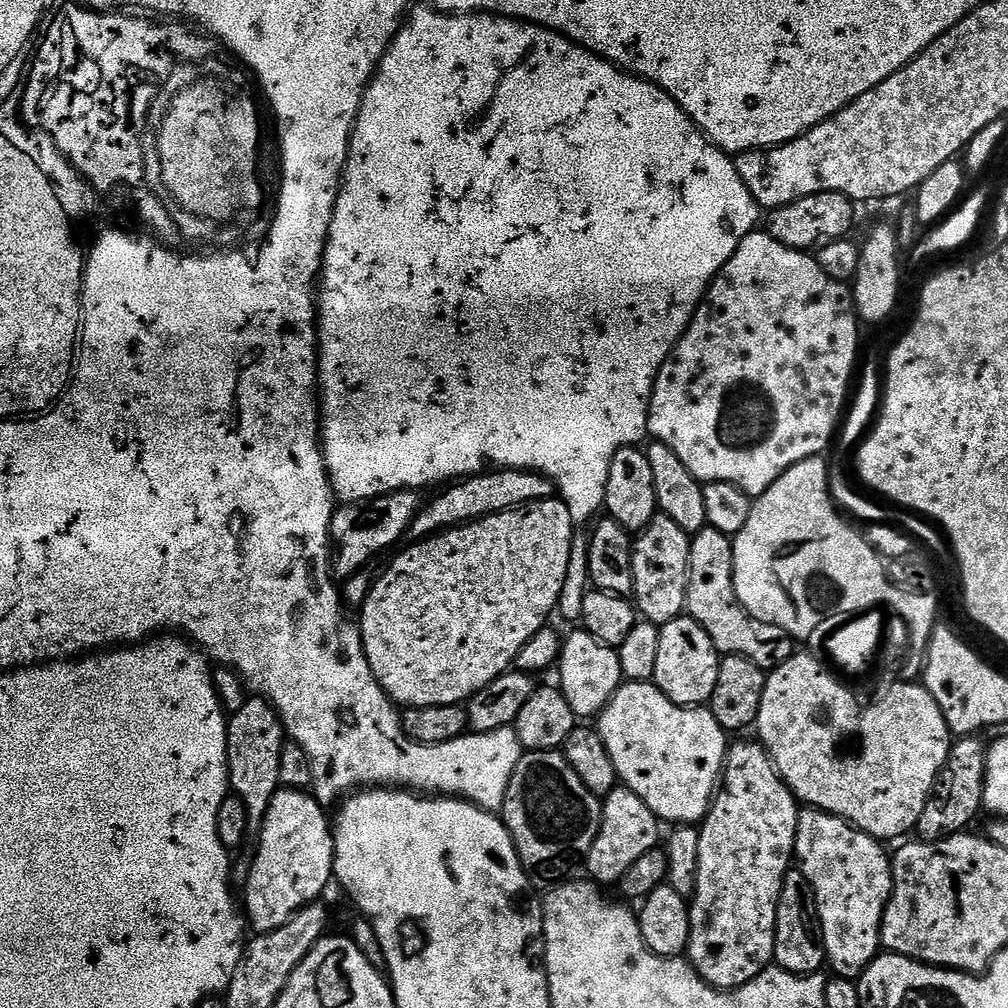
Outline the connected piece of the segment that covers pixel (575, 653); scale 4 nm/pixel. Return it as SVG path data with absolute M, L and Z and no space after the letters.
M577 630L569 640L567 637L563 641L558 661L559 672L558 687L566 702L570 702L570 710L574 710L577 718L599 717L624 680L619 651L607 648L605 644L598 642L590 633L583 630Z

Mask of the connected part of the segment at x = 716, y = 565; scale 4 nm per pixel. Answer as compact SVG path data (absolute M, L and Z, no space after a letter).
M706 526L692 536L686 612L700 623L706 634L710 634L710 642L714 642L716 651L724 656L750 658L754 666L771 670L782 666L782 662L786 662L794 654L791 639L767 640L760 636L761 629L756 621L738 602L732 573L732 540L716 528Z

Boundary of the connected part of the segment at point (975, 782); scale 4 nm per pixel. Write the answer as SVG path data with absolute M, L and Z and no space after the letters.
M975 735L961 736L948 749L948 757L944 769L936 779L932 799L922 810L922 818L915 826L925 841L943 840L946 836L963 833L964 828L976 815L981 815L984 802L984 775L986 774L986 758L988 749L985 741Z

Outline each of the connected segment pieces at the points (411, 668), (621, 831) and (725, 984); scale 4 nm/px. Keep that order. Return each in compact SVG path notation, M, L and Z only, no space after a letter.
M559 498L540 500L529 504L527 508L515 508L512 511L496 513L493 516L482 517L472 523L450 528L437 535L431 535L419 542L409 543L405 552L397 551L388 573L377 579L366 597L363 607L358 612L358 627L364 643L366 662L370 662L370 670L374 678L382 686L392 703L404 708L421 708L422 706L446 706L447 704L463 705L472 699L472 695L482 690L490 682L504 675L516 663L516 655L534 638L538 630L542 630L557 611L562 594L562 582L566 582L566 570L574 563L572 557L572 531L574 525L570 518L570 510Z
M623 786L616 787L610 795L603 797L602 807L604 813L600 819L600 829L594 838L594 846L590 846L586 872L589 872L587 875L597 885L616 886L626 874L626 870L630 870L630 866L634 866L634 862L642 858L642 854L646 854L661 843L660 827L662 824L652 813L650 806L646 806L642 798L638 798L638 794L634 794L629 788Z
M740 740L731 745L724 762L722 779L718 785L718 791L713 799L712 807L708 815L704 817L699 825L700 841L698 842L698 882L696 883L696 894L691 897L688 910L688 921L690 922L690 938L688 939L687 959L690 961L701 980L705 980L711 988L731 990L740 988L746 982L750 982L761 972L773 963L776 954L776 903L782 894L782 882L786 874L793 867L794 853L796 851L796 831L800 821L801 809L798 801L792 795L792 791L784 785L783 778L776 771L772 759L768 757L768 751L764 745L752 740Z

